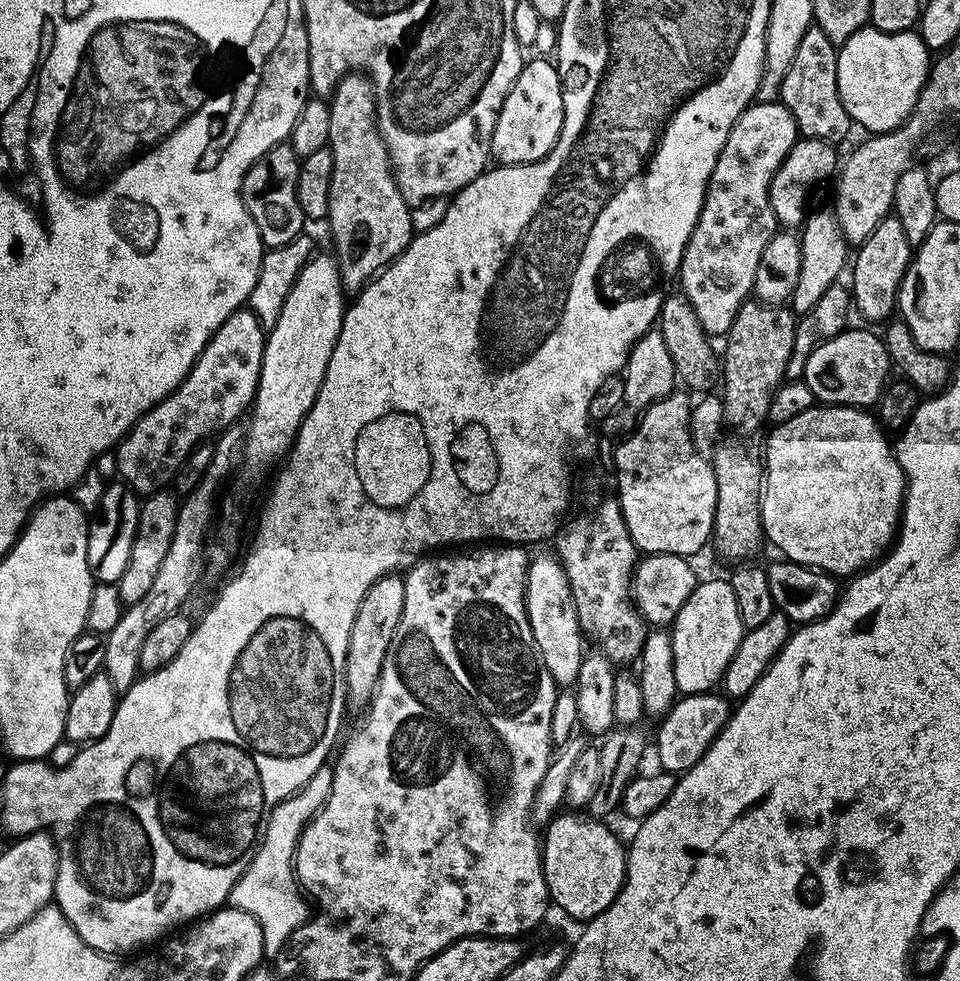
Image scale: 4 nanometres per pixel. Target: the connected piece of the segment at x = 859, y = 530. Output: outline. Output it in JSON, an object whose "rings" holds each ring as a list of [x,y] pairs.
{"rings":[[[813,406],[792,420],[787,427],[780,426],[768,437],[766,449],[766,467],[764,470],[764,486],[760,494],[760,521],[764,527],[767,543],[773,544],[785,560],[791,560],[804,568],[813,568],[829,574],[833,578],[851,578],[861,571],[860,548],[868,548],[871,544],[887,545],[895,537],[900,522],[900,509],[904,507],[904,471],[900,459],[894,451],[894,444],[888,441],[880,424],[871,416],[872,412],[856,407]]]}

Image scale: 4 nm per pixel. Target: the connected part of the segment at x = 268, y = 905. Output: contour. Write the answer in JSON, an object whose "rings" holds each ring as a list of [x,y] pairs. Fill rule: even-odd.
{"rings":[[[325,766],[318,769],[296,795],[283,800],[268,817],[268,828],[264,831],[260,847],[256,849],[250,866],[234,886],[230,897],[231,907],[246,910],[246,914],[250,914],[263,926],[265,953],[283,952],[294,930],[298,930],[310,915],[309,905],[302,895],[294,871],[296,844],[299,843],[306,825],[324,807],[331,793],[332,768]]]}

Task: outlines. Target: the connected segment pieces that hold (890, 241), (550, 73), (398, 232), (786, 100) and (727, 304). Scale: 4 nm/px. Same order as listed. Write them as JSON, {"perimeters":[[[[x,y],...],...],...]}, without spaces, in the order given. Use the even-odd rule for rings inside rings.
{"perimeters":[[[[894,214],[880,222],[874,233],[870,234],[870,238],[857,247],[852,260],[851,270],[853,264],[854,268],[850,296],[854,310],[861,315],[865,323],[885,323],[895,313],[897,292],[913,255],[913,245],[903,233],[902,222]]],[[[529,59],[510,94],[502,102],[498,122],[492,135],[492,156],[504,164],[537,164],[554,150],[564,121],[562,94],[565,85],[560,84],[561,69],[548,60]]],[[[357,70],[342,77],[336,91],[331,93],[328,108],[330,132],[327,147],[334,154],[338,181],[334,186],[327,223],[332,224],[332,240],[336,243],[334,255],[340,266],[340,282],[349,293],[355,294],[364,285],[375,280],[393,260],[398,259],[412,241],[412,208],[408,204],[409,197],[400,187],[392,159],[388,156],[388,147],[376,124],[376,90],[367,75]]],[[[815,26],[808,28],[806,34],[802,34],[802,42],[798,42],[798,54],[794,54],[790,70],[786,70],[786,74],[778,80],[780,100],[788,107],[788,112],[796,123],[795,131],[801,137],[827,140],[833,146],[846,140],[847,131],[853,124],[838,94],[837,51],[837,45],[826,38],[824,31]]],[[[752,115],[737,118],[726,138],[720,161],[712,171],[704,209],[684,248],[678,273],[683,296],[689,300],[698,322],[712,338],[727,334],[740,307],[753,295],[754,274],[758,274],[762,250],[766,250],[770,238],[778,231],[770,189],[781,164],[788,157],[788,150],[798,139],[797,133],[789,130],[784,140],[776,140],[776,132],[784,128],[783,122]]]]}

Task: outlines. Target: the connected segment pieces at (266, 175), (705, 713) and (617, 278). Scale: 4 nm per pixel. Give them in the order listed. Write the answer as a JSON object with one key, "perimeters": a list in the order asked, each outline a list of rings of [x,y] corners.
{"perimeters":[[[[285,142],[273,148],[244,179],[244,199],[258,226],[265,249],[281,248],[305,231],[306,217],[300,201],[302,158]]],[[[713,691],[711,692],[699,692],[698,694],[694,694],[693,696],[686,696],[681,695],[679,699],[677,699],[676,703],[673,704],[670,711],[668,711],[667,714],[665,714],[662,719],[659,721],[660,729],[656,732],[656,760],[658,763],[661,764],[659,766],[665,773],[675,773],[675,774],[683,774],[688,772],[694,765],[696,765],[697,762],[700,761],[702,758],[702,754],[706,749],[709,748],[709,746],[714,742],[714,738],[717,736],[717,734],[722,731],[724,728],[724,723],[727,722],[729,715],[730,715],[730,704],[728,708],[729,701],[725,699],[723,695],[715,694]]],[[[624,236],[624,240],[616,240],[608,252],[604,252],[604,260],[596,264],[596,272],[592,275],[592,292],[596,292],[596,301],[600,308],[621,308],[624,304],[632,304],[636,300],[664,300],[666,289],[673,279],[664,268],[664,260],[660,260],[660,252],[652,245],[648,236]]]]}

